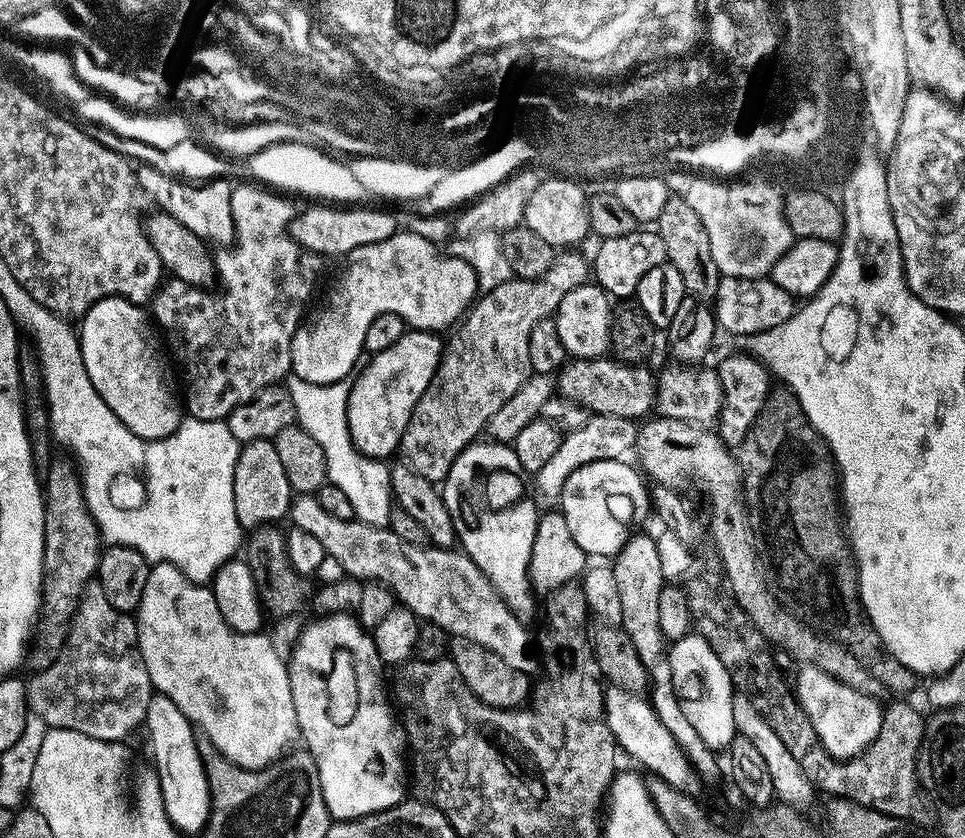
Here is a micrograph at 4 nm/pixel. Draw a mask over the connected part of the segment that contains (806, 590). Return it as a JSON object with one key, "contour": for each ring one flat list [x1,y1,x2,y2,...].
{"contour":[[783,386,773,387,769,391,766,402,758,414,758,418,752,424,752,428,746,434,744,441,740,443,738,463,740,466,740,479,744,490,744,502,748,509,748,524,752,528,752,543,756,545,756,554,760,557,760,567,764,575,767,576,769,584,772,585,772,591,784,601,787,607,793,609,800,619,807,620,809,624,819,628,825,636,831,636,839,644,847,646,854,654,854,658,858,658,858,662,862,662,862,666,866,666,870,670,870,674,874,674,874,678,878,678,878,682,882,682,882,686,889,693,900,692,896,694,908,694,904,692,914,691,916,683,918,683,916,673,904,666,902,662,898,662,898,658,888,651,883,641,880,640,880,635,876,632,875,625,869,619,864,609,863,601,860,600,860,577,856,570,856,558,852,555,852,546,848,543,848,533,845,525,842,523,842,501,838,495,836,461,832,459,832,452,828,448,827,442,821,438,818,430,814,430,814,426,806,418,802,406,798,402,798,398,793,392,789,392]]}

